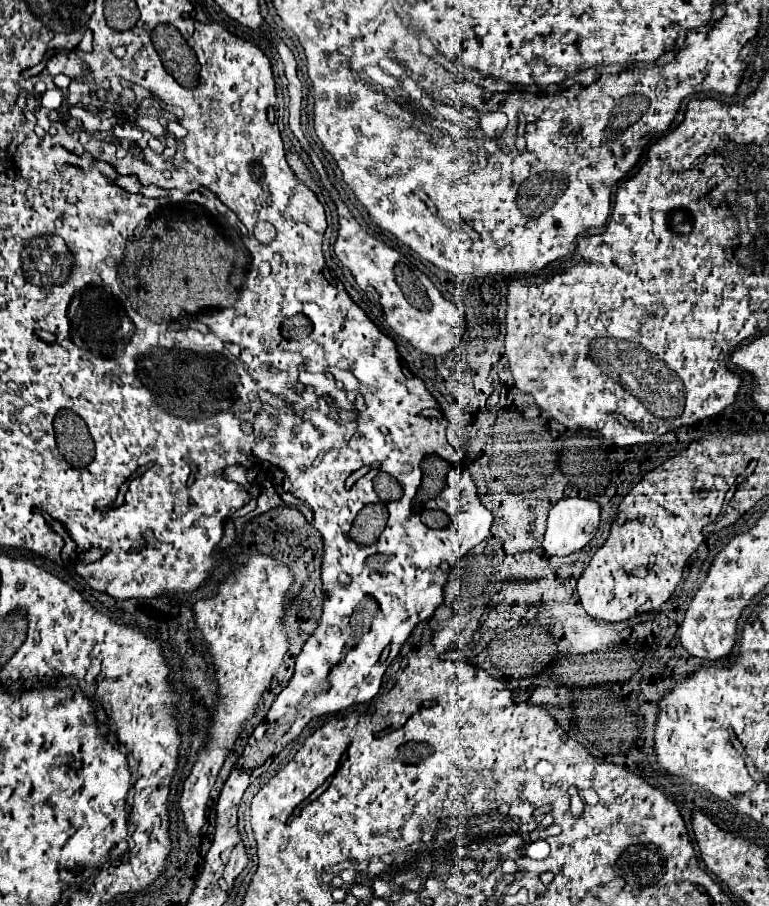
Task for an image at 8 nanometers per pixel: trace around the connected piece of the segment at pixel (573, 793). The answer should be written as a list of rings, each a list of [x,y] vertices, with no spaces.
[[[571,787],[568,790],[568,793],[571,797],[570,799],[570,808],[571,812],[574,816],[580,817],[583,813],[584,804],[581,798],[578,795],[578,792],[575,787]]]

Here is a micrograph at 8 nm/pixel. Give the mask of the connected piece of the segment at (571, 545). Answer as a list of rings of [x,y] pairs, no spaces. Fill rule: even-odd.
[[[563,498],[549,510],[543,548],[549,556],[569,556],[595,536],[597,526],[597,502],[587,498]]]

